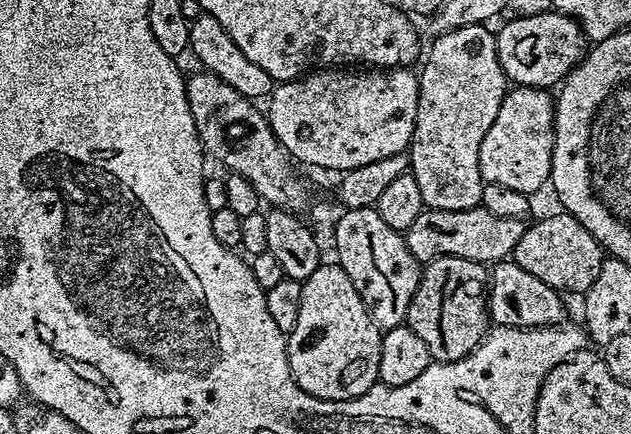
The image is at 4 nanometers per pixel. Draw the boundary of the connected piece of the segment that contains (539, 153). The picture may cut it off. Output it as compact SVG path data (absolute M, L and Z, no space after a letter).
M528 85L508 88L497 111L497 119L493 119L493 127L489 127L485 139L481 139L479 166L484 182L501 183L513 187L513 191L535 195L551 180L554 138L555 102L552 94Z

